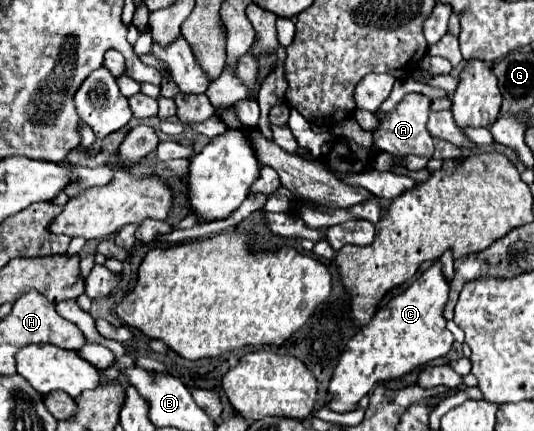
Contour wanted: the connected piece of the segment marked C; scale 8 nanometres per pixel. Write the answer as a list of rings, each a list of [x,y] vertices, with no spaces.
[[[436,261],[406,291],[396,295],[386,307],[378,309],[372,321],[348,341],[328,385],[328,395],[332,397],[328,409],[336,413],[354,411],[358,401],[372,391],[372,385],[402,379],[414,369],[444,357],[454,343],[452,333],[446,331],[446,319],[442,315],[446,301],[448,283],[440,271],[440,263]]]

